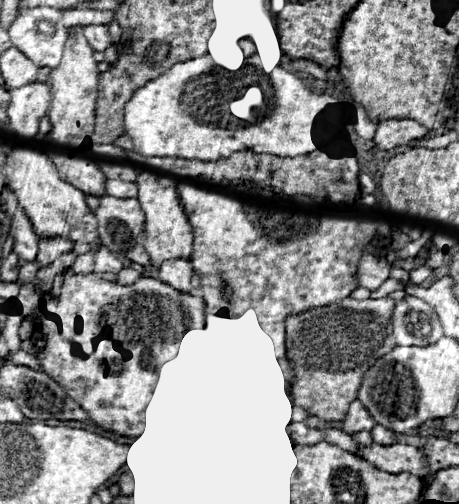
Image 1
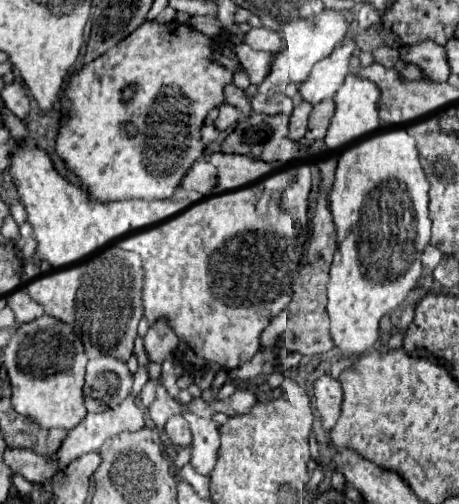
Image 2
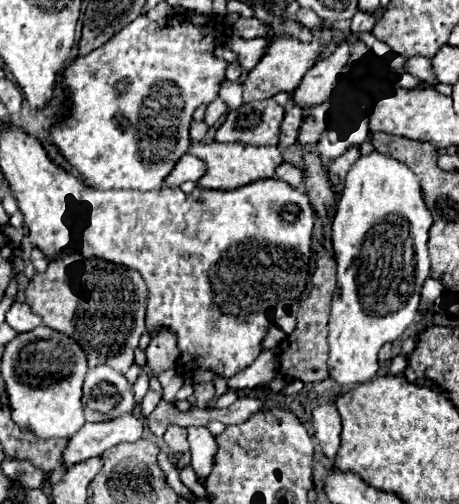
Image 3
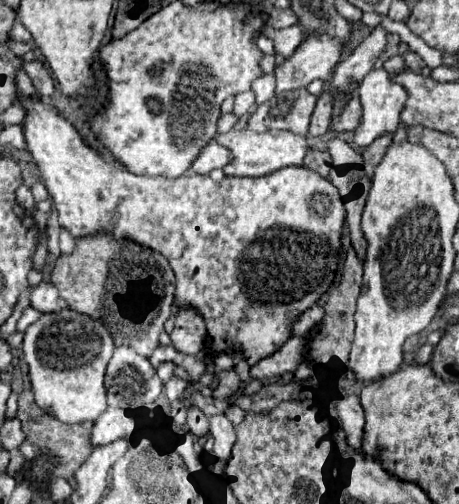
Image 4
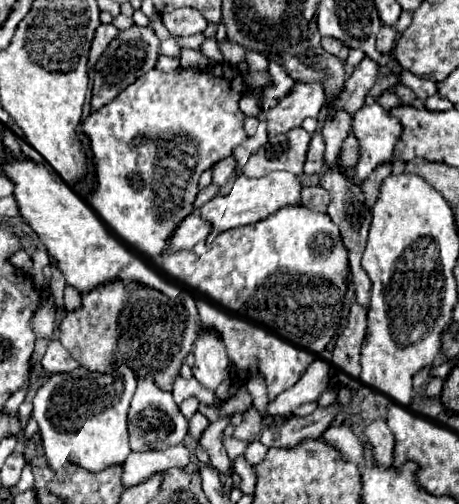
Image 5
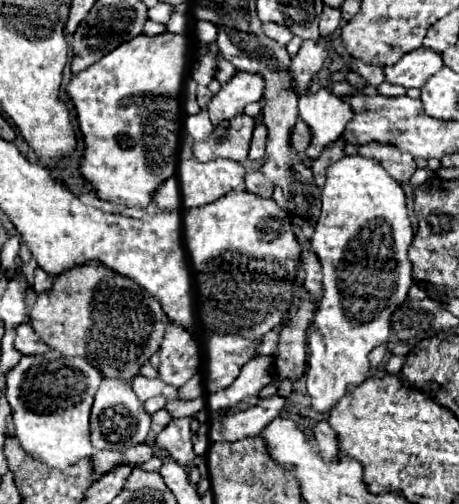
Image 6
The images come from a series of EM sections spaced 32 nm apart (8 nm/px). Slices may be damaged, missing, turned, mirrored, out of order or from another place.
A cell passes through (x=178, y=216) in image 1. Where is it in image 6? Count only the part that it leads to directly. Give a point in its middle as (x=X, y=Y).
(x=189, y=184)

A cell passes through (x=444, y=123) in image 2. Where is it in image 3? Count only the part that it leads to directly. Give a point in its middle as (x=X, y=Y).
(x=446, y=163)

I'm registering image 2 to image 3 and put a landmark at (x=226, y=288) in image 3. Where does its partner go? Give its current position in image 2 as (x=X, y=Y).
(x=227, y=276)

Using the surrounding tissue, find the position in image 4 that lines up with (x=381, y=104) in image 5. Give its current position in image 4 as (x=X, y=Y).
(x=391, y=69)

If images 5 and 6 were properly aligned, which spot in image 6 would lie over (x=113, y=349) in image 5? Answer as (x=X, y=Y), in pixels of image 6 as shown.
(x=84, y=336)

